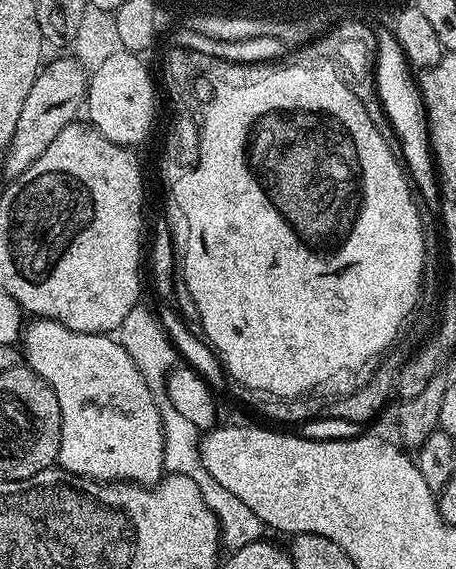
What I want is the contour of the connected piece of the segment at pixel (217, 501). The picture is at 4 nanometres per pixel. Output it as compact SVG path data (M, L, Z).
M169 405L160 406L159 412L163 422L164 468L170 474L189 477L197 485L197 489L201 491L201 497L205 497L205 505L209 509L213 509L213 513L217 517L222 546L228 552L233 552L250 543L260 542L264 538L265 528L257 517L257 513L253 513L253 509L249 509L249 505L245 505L245 501L233 497L233 493L229 493L229 489L225 489L215 481L209 473L209 469L205 469L199 462L200 428L194 427L185 416L177 413L177 409L173 409Z

